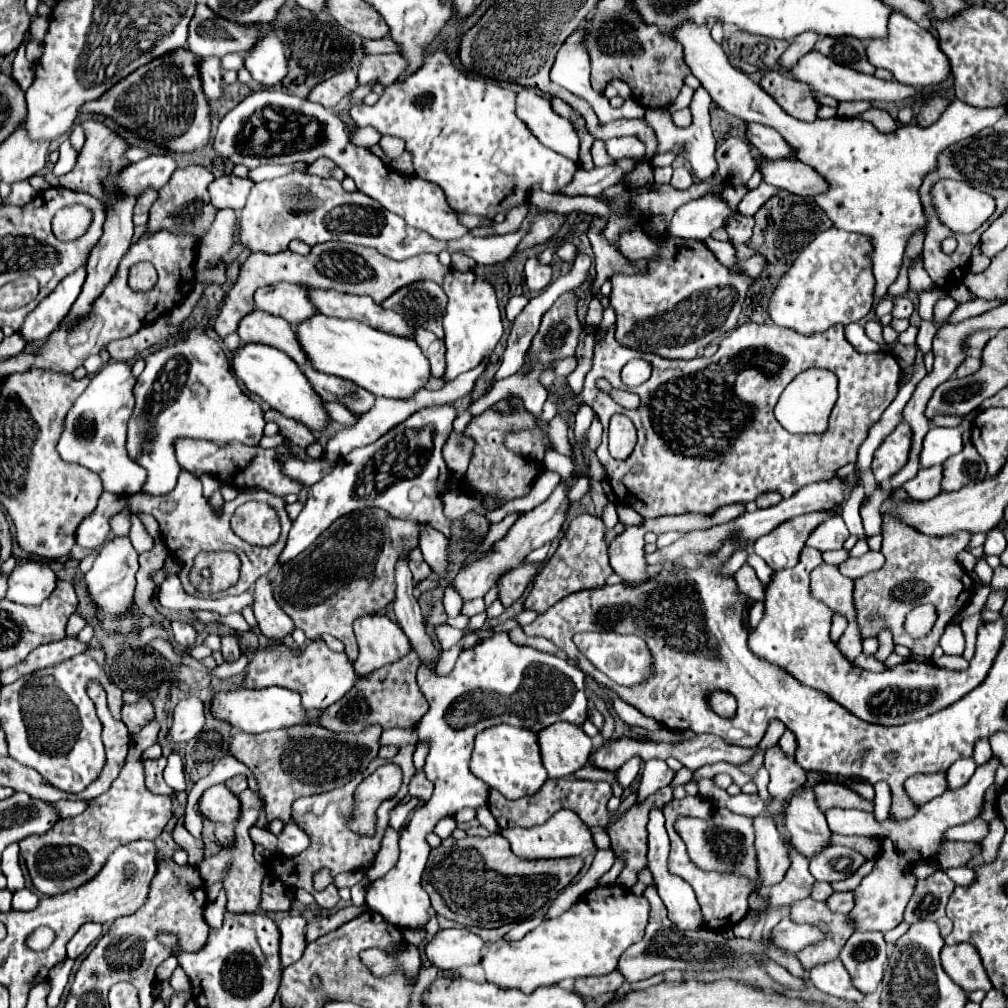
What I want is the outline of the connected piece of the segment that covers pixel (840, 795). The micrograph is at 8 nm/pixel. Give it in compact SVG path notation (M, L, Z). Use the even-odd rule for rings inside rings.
M823 781L817 785L817 793L819 793L819 803L821 809L825 811L825 807L843 807L843 809L861 809L867 813L873 813L873 801L863 799L859 793L855 793L851 787L845 787L837 781Z

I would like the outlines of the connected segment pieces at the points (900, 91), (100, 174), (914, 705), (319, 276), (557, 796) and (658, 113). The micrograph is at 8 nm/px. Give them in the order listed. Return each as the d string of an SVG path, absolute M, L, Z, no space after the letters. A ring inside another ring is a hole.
M811 51L811 53L807 53L807 57L801 57L797 61L797 65L791 69L791 73L799 81L811 85L811 89L815 93L835 97L837 101L887 101L887 103L897 103L897 101L907 101L907 99L917 95L915 87L901 85L897 81L883 81L883 79L877 79L875 75L865 75L865 73L847 69L843 65L837 65L829 57L821 55L819 51Z
M87 119L87 121L81 123L81 127L85 131L85 145L83 145L83 151L79 153L75 169L71 173L63 175L63 177L45 175L45 179L51 181L53 187L67 187L67 189L73 189L73 191L83 191L83 193L89 193L89 195L101 199L105 195L105 189L101 187L101 179L107 177L109 173L117 173L117 171L127 167L127 161L123 159L123 153L129 149L129 145L99 121Z
M803 547L799 563L791 569L773 571L771 581L765 587L765 619L749 635L749 647L759 657L787 669L797 681L811 685L813 689L825 691L831 699L841 703L847 711L863 721L879 725L901 725L933 715L939 709L949 707L967 695L975 685L981 685L987 677L995 655L999 653L1007 623L999 617L993 623L981 623L977 635L977 649L967 671L949 671L935 667L933 663L905 661L895 667L883 669L881 673L859 669L845 661L841 651L829 639L831 611L827 605L809 595L809 575L821 565L821 553L811 547Z
M327 241L321 245L315 245L309 255L297 255L289 249L283 253L251 253L243 267L239 269L239 277L231 291L225 297L225 303L221 307L219 317L213 323L215 333L225 339L229 333L235 333L239 327L239 321L255 311L253 295L259 287L267 287L273 283L295 283L309 289L335 289L341 293L353 293L353 295L369 295L375 303L383 303L391 293L401 289L403 285L409 285L411 281L435 281L441 283L447 273L447 267L439 263L437 255L423 253L419 257L395 261L389 257L383 257L377 249L363 247L363 245L347 245L343 241Z
M549 779L539 793L533 797L523 797L509 801L505 799L499 791L491 789L489 795L489 811L493 813L495 821L499 823L501 829L505 827L535 827L545 823L551 815L555 815L559 809L571 809L579 815L579 819L587 827L605 827L609 823L609 811L607 811L607 801L611 799L611 785L607 781L581 781L581 779Z
M699 87L695 91L695 97L691 101L691 111L693 111L693 123L687 129L679 128L678 132L674 132L674 124L668 124L668 112L665 109L646 109L645 120L649 126L655 131L658 139L657 154L675 153L681 155L689 161L693 175L699 181L707 181L713 177L713 173L717 171L717 161L715 161L715 139L711 133L711 125L709 125L709 105L711 105L711 95Z

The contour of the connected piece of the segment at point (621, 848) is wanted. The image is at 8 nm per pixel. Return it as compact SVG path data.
M663 787L639 807L631 807L625 815L609 823L607 835L611 839L611 849L617 857L623 855L627 861L617 877L619 885L629 889L637 881L637 871L647 865L647 815L653 805L663 807L669 799L673 799L671 787Z

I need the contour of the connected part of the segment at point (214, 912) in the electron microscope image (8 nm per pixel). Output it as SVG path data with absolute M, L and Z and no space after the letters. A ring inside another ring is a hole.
M221 889L215 901L205 908L204 918L211 929L219 929L221 927L226 903L225 890Z

